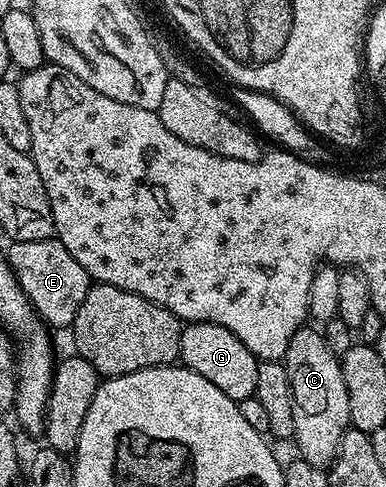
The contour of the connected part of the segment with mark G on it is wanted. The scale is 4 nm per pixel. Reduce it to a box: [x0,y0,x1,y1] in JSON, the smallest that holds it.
[179,323,259,401]

